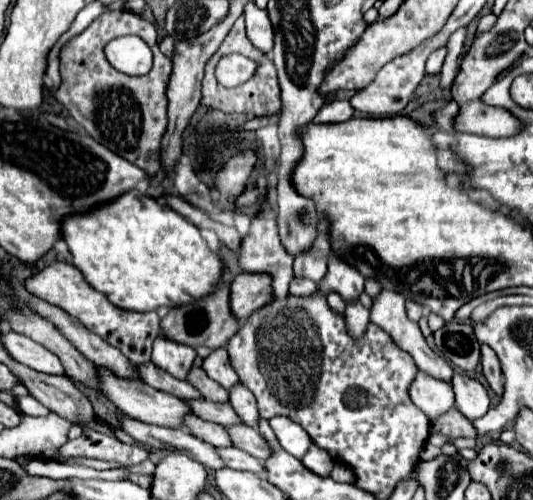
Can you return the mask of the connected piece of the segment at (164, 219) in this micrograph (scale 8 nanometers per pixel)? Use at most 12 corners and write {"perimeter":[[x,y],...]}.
{"perimeter":[[138,189],[62,223],[86,281],[126,311],[222,283],[200,229]]}

